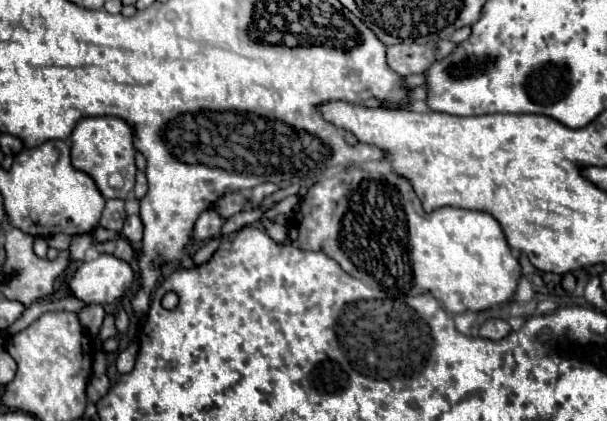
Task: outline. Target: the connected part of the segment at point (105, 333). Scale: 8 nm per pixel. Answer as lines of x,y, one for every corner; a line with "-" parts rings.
108,313
108,315
104,317
104,323
102,323
98,335
100,335
102,341
106,341
108,337
116,337
116,327
114,327
114,315
112,315
112,313

